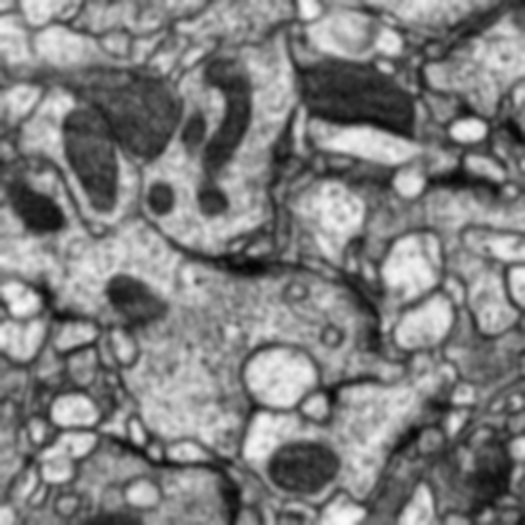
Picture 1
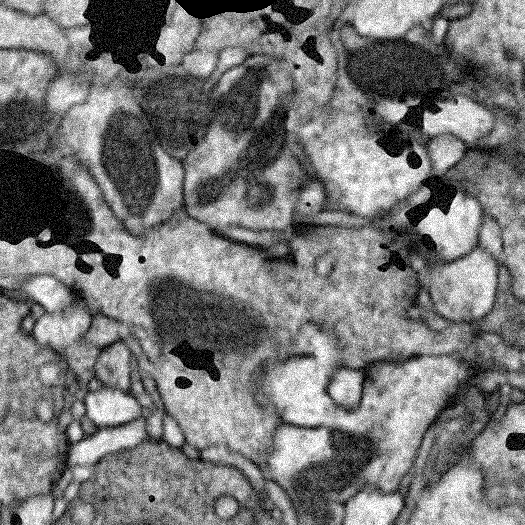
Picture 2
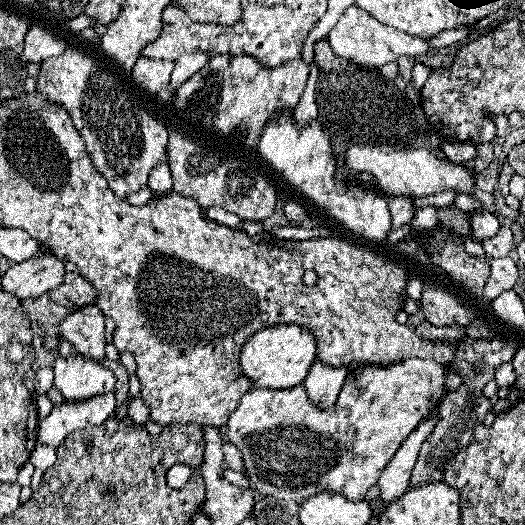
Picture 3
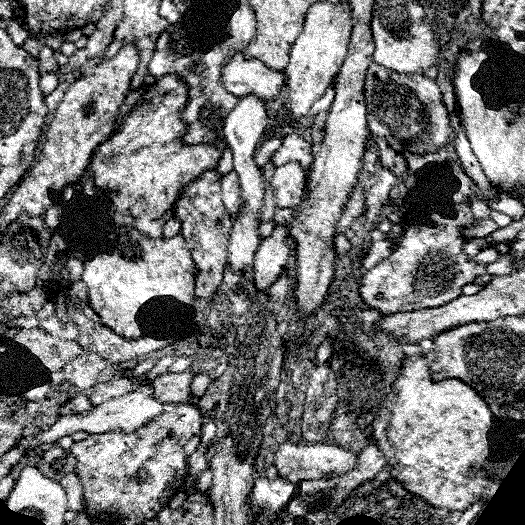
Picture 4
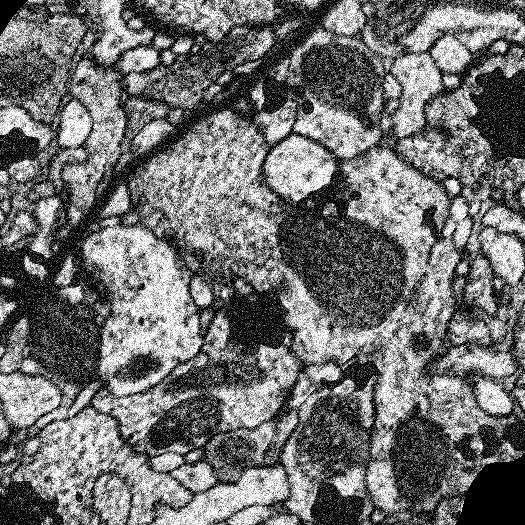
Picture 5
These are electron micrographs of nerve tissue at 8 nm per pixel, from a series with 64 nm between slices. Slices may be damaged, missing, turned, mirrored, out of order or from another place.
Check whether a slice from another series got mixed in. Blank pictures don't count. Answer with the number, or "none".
4

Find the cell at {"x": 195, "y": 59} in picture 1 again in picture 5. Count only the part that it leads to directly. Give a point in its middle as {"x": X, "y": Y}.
{"x": 168, "y": 461}

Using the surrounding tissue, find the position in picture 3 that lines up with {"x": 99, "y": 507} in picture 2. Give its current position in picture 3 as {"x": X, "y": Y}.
{"x": 62, "y": 493}

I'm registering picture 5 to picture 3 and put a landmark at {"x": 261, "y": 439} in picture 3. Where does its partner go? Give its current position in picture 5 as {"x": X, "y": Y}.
{"x": 352, "y": 108}

